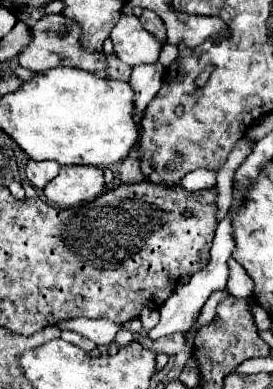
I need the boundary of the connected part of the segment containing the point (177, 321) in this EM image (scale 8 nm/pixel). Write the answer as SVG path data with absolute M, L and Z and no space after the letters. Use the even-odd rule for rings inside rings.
M233 206L229 208L229 212L225 214L225 218L219 222L217 226L217 234L215 234L215 240L213 240L213 248L211 248L211 262L207 264L207 268L203 268L201 272L193 274L191 280L185 284L185 286L179 286L175 288L173 296L169 296L169 300L165 300L165 304L161 306L161 320L159 324L149 330L149 338L151 340L159 340L161 336L169 336L171 332L187 332L199 310L205 306L207 298L215 292L215 290L223 290L227 286L227 280L229 280L229 268L227 268L227 258L231 258L233 250L235 250L235 240L233 240Z

